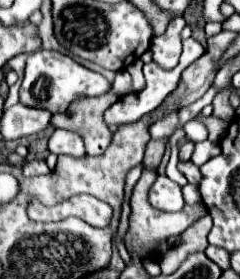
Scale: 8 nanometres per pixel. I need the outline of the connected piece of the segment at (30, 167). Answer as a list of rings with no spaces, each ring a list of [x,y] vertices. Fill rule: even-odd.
[[[30,159],[22,165],[22,171],[26,177],[34,177],[34,175],[42,175],[42,173],[50,173],[48,165],[42,159]]]

